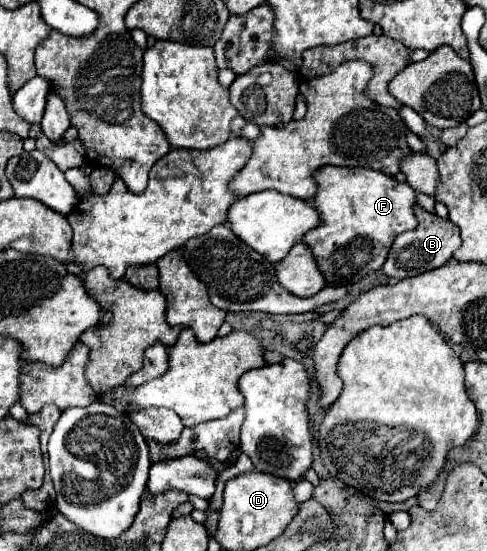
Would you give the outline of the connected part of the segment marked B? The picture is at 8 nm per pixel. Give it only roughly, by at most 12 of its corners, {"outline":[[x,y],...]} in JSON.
{"outline":[[416,207],[382,267],[406,279],[438,269],[462,245],[454,223]]}

